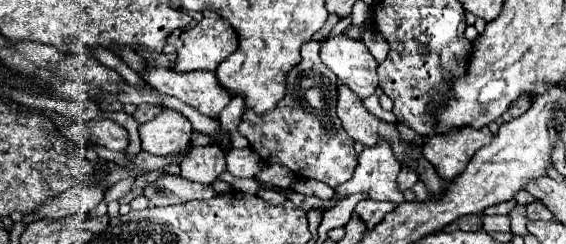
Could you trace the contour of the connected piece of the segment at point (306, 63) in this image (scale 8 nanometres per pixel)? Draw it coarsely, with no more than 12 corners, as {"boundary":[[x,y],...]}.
{"boundary":[[302,46],[288,94],[238,132],[266,164],[332,188],[356,168],[336,74]]}

